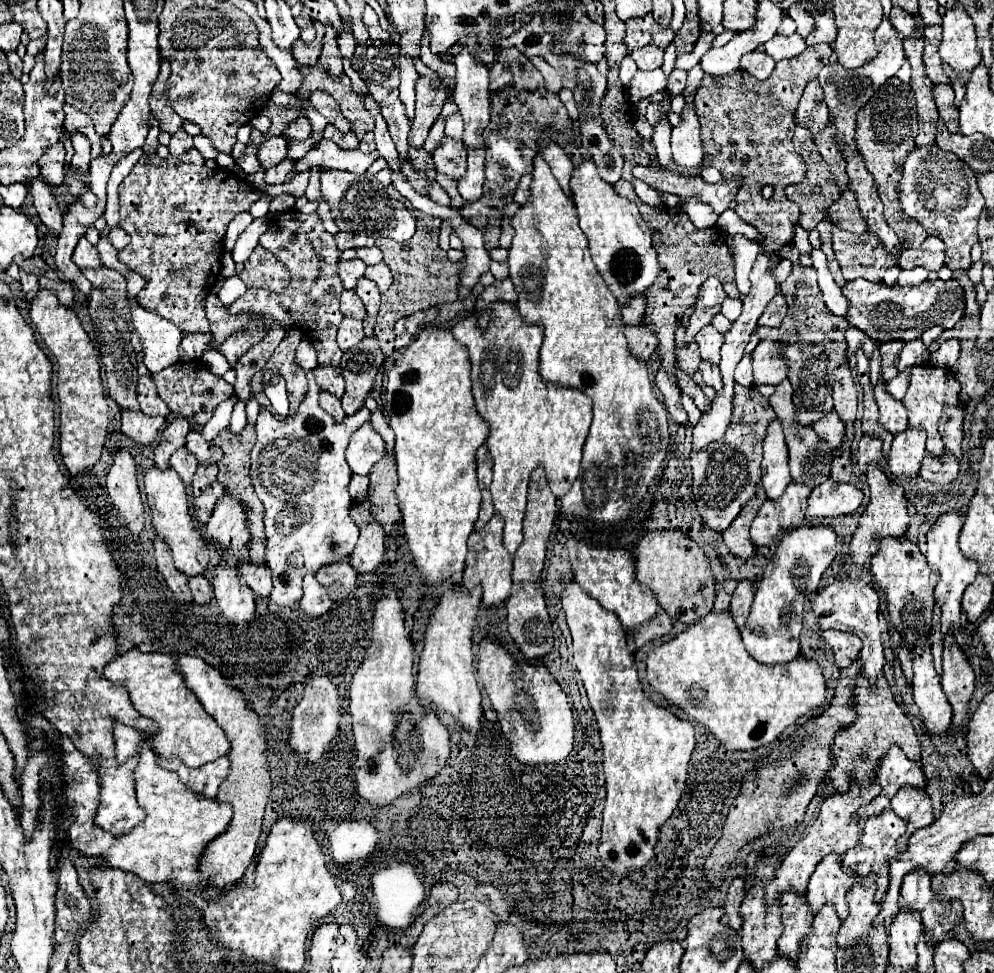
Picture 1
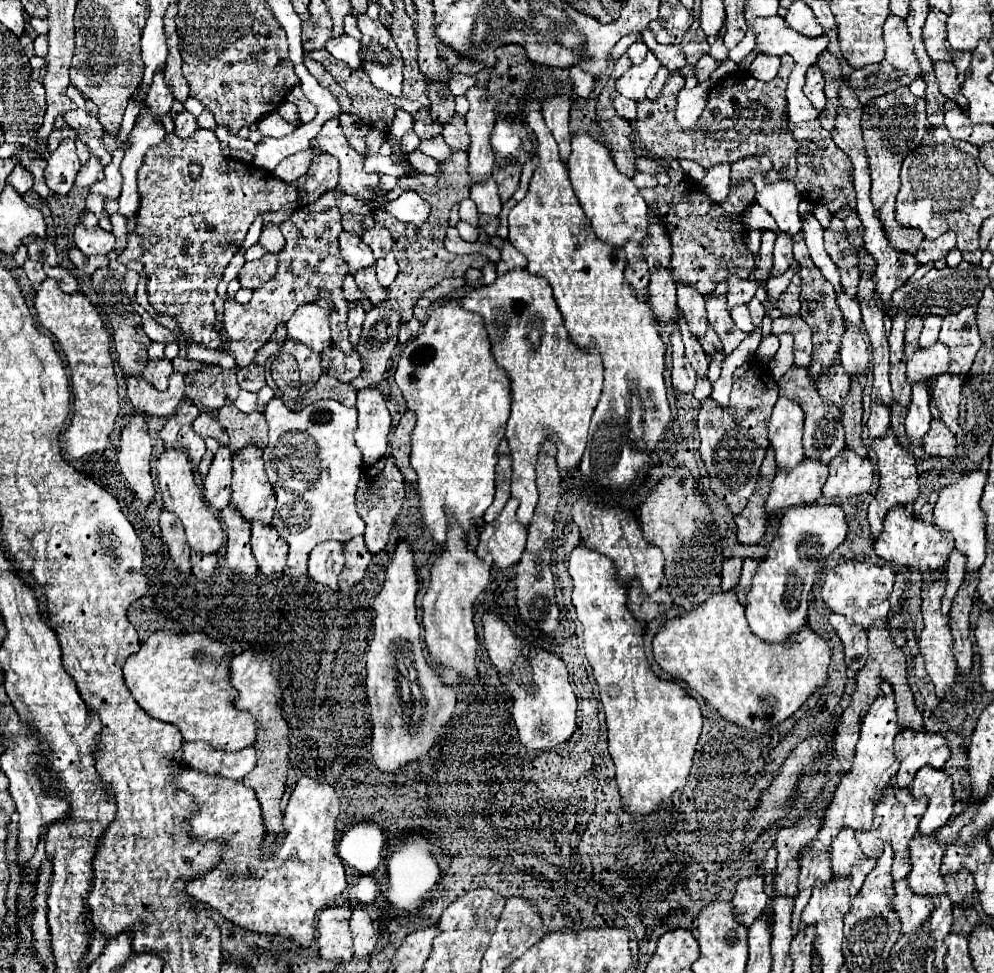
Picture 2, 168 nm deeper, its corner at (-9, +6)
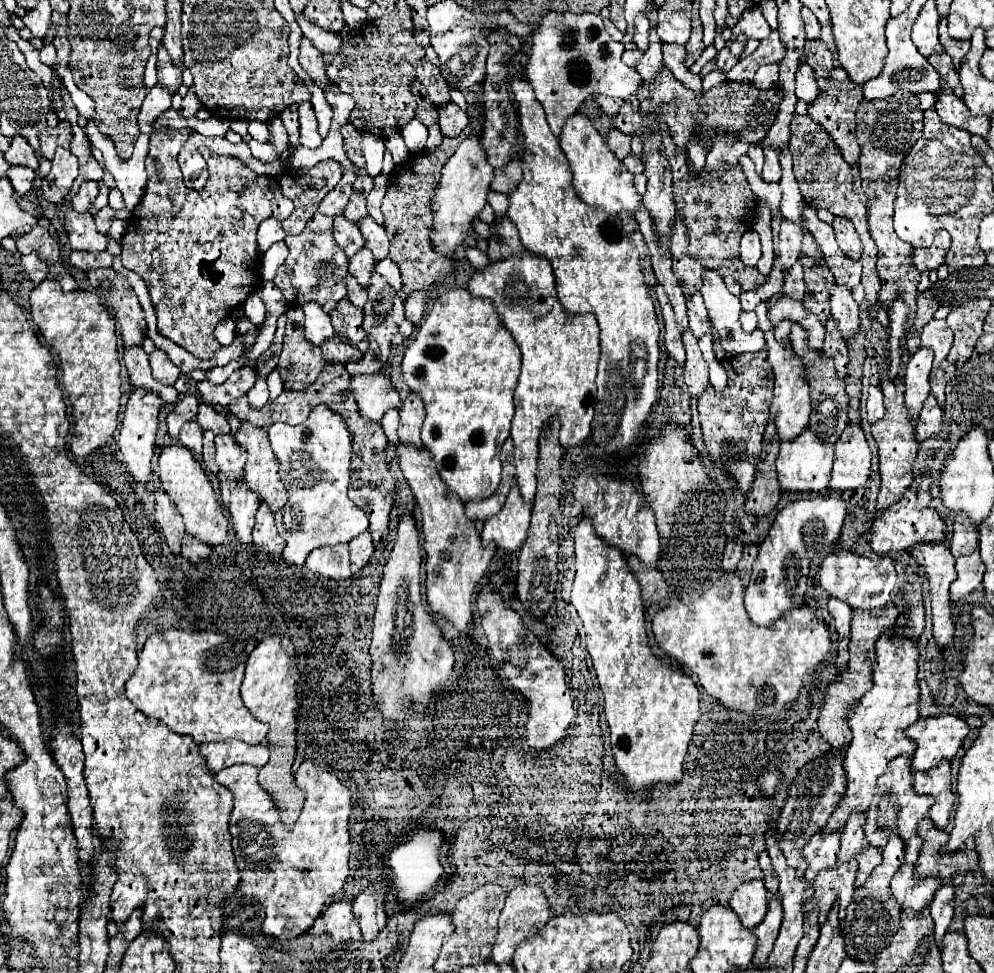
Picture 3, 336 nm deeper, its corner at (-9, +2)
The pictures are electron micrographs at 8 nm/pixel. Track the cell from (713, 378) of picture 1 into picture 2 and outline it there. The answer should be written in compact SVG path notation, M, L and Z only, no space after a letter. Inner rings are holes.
M707 328L707 334L701 340L701 346L703 346L703 350L705 350L705 354L707 354L709 360L713 360L717 352L721 352L721 340L717 338L717 334L711 328Z

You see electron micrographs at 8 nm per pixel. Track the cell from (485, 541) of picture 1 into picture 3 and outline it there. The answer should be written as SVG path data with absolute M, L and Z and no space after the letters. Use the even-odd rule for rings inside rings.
M513 486L507 494L505 506L489 520L485 520L483 528L483 546L495 542L499 548L507 552L515 552L527 540L527 528L531 518L531 504L527 504L517 486Z

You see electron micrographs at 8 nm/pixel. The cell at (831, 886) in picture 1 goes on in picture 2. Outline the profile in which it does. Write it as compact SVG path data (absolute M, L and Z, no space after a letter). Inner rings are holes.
M843 830L831 844L833 878L851 877L851 897L859 893L866 876L873 870L876 862L875 857L863 856L853 830Z

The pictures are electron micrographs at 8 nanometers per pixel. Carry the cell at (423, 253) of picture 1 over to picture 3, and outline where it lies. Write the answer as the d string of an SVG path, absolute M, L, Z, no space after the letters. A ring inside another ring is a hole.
M467 126L463 136L443 138L443 142L433 150L409 154L409 158L403 164L397 164L389 174L389 186L381 202L381 212L385 216L385 232L391 244L389 258L399 266L403 276L403 290L401 290L403 296L409 296L415 290L427 290L437 278L447 276L455 266L451 258L433 252L429 244L429 224L431 224L429 200L433 196L437 180L441 178L441 166L445 166L445 162L453 156L457 146L473 134L477 132L471 126Z

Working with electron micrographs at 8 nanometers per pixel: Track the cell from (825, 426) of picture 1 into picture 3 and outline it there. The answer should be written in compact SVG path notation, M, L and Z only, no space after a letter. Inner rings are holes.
M833 318L827 320L825 324L827 328L827 336L825 336L825 344L823 344L823 354L831 356L835 360L835 368L839 372L839 376L845 376L847 372L847 346L845 346L845 338L841 336L841 332L837 330L837 322L833 322Z

